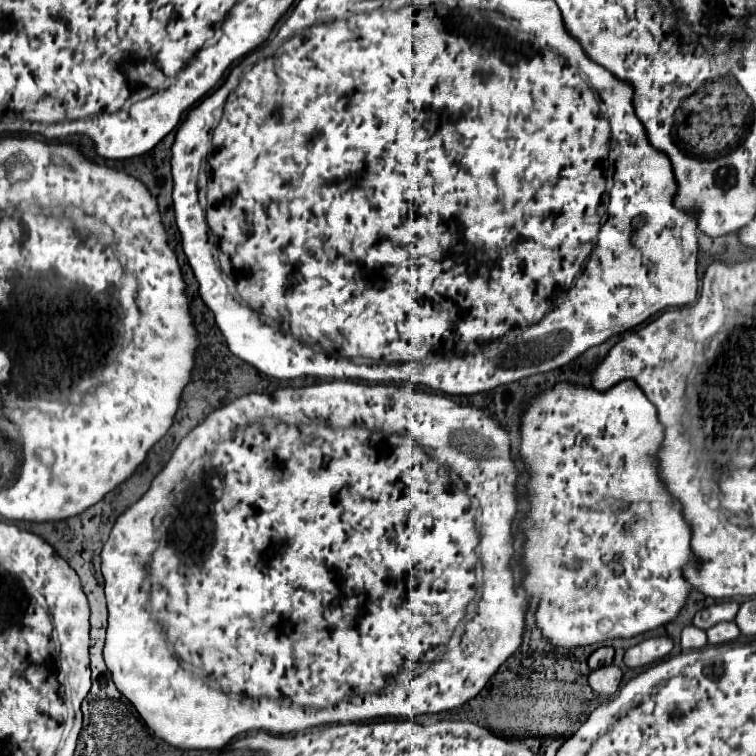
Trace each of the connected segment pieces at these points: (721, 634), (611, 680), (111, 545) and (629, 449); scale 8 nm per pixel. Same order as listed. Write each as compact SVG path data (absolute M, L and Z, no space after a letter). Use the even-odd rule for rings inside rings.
M725 621L725 623L717 623L711 629L707 629L707 637L709 637L709 645L721 645L721 643L729 643L735 641L739 637L739 627L735 625L735 621Z
M605 665L605 667L599 667L595 671L591 671L589 675L589 685L597 691L597 693L603 693L603 695L611 695L619 689L619 683L621 683L621 669L617 665Z
M354 380L323 381L299 388L283 387L273 393L247 393L231 401L229 405L219 407L217 411L207 415L207 419L201 425L197 425L177 445L169 463L153 479L151 489L117 517L111 535L103 545L101 573L105 579L105 595L109 607L109 625L107 625L103 657L107 669L111 671L113 683L133 703L145 725L159 739L182 750L219 750L233 737L247 731L293 735L329 723L369 721L369 719L383 717L415 719L427 713L456 710L465 701L481 693L481 689L497 673L497 669L521 647L523 635L527 631L525 613L529 601L521 599L513 585L515 549L513 549L511 523L517 513L519 475L521 471L517 469L511 457L509 433L501 427L497 419L484 413L483 409L460 405L450 396L415 387L413 383L370 385ZM313 417L317 417L317 421L321 419L323 421L295 425L297 421L309 421ZM263 421L293 421L293 423L265 425ZM477 505L481 509L481 531L477 529L477 513L479 513ZM155 523L162 524L160 527L156 526L157 531L153 529ZM481 543L487 545L481 547L483 574L480 577L480 584L479 582L477 584L475 565L479 557L475 549ZM151 549L153 553L151 559L147 561L149 565L147 571L145 561L143 565L139 565L139 559L147 559L145 553L149 553ZM145 579L151 581L149 595L141 587ZM477 586L483 589L483 593L477 595ZM480 595L479 615L467 625L467 633L459 644L460 650L443 646L449 641L453 629L465 619L467 605L474 599L479 599ZM409 657L417 659L413 667L405 665ZM424 663L429 663L429 667L424 669Z
M621 381L615 387L611 387L607 393L599 393L591 387L559 383L551 391L545 391L539 397L535 397L531 401L531 405L527 407L527 411L523 413L519 453L523 457L523 463L531 469L531 483L529 483L531 511L527 515L527 521L521 525L523 533L527 535L525 589L533 597L539 597L539 609L535 615L537 625L543 629L543 635L557 647L595 645L595 643L601 643L611 637L635 637L639 633L657 629L659 625L665 625L677 617L677 613L683 609L689 589L691 589L689 583L685 583L681 577L683 565L693 561L691 549L689 549L689 525L685 525L685 521L681 517L681 507L677 505L677 501L673 501L669 497L663 483L659 481L655 457L653 457L653 453L661 447L661 441L663 441L663 425L657 421L657 413L653 409L653 405L651 403L639 405L637 397L645 397L645 395L637 389L637 385L633 381Z

